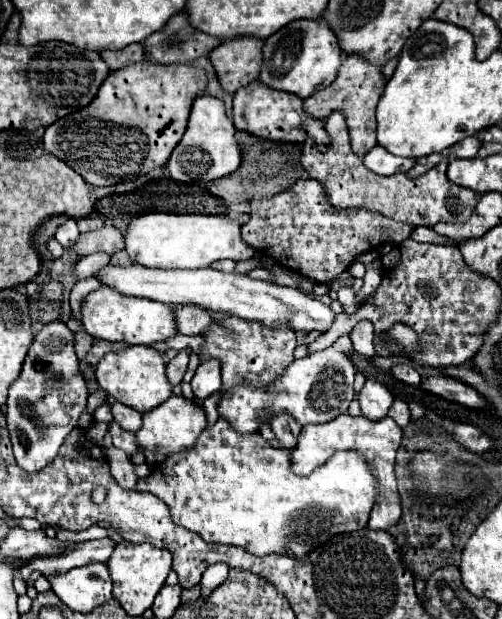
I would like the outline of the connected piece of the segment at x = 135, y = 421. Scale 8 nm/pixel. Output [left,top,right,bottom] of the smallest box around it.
[111,401,143,433]

